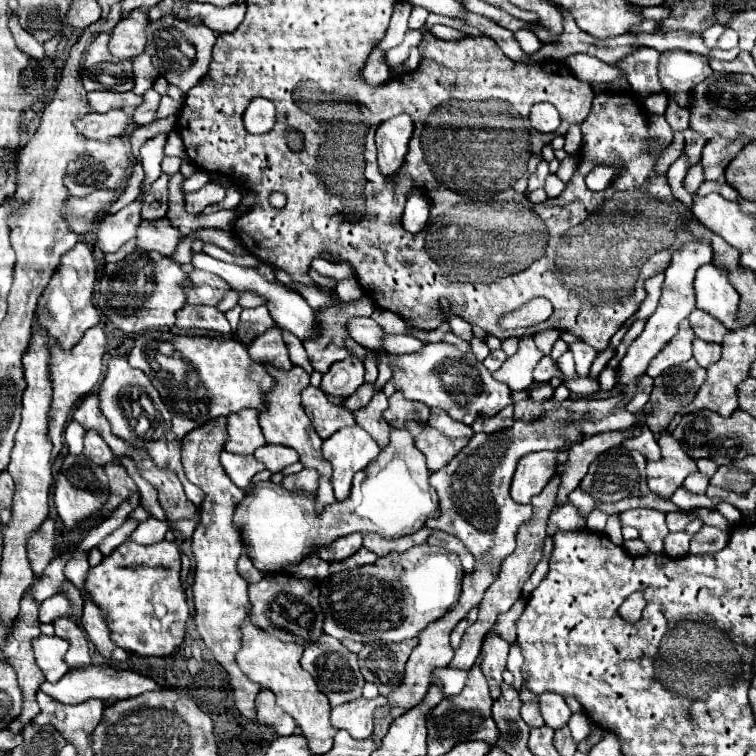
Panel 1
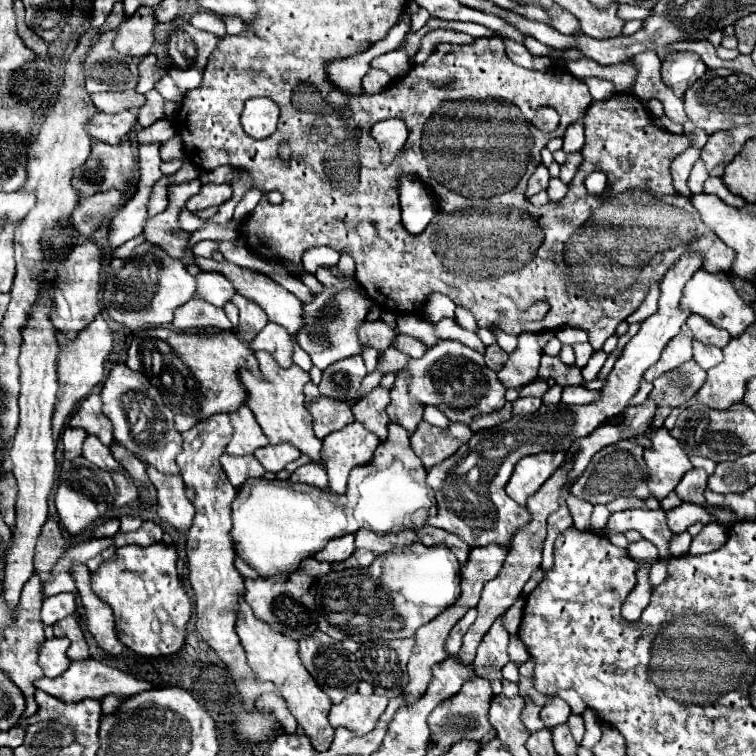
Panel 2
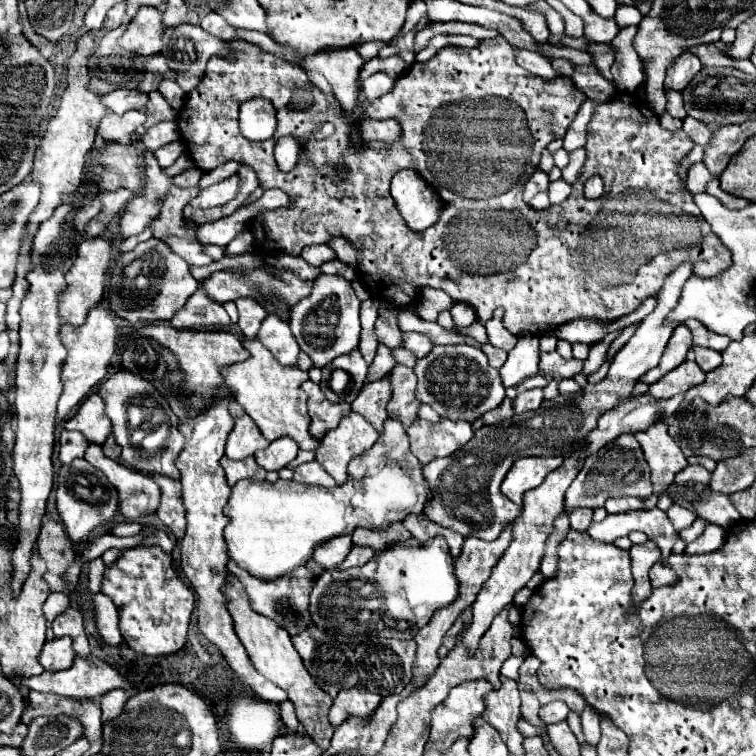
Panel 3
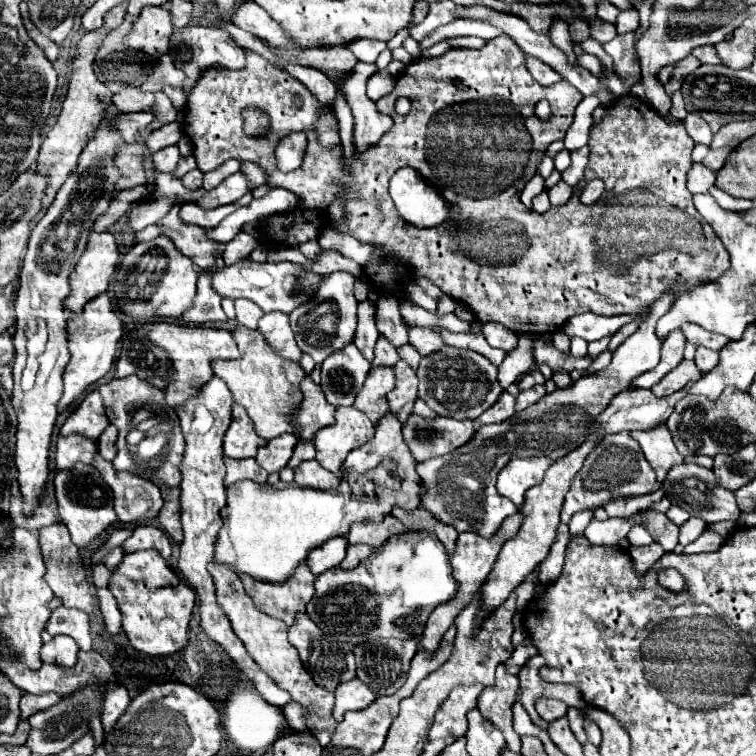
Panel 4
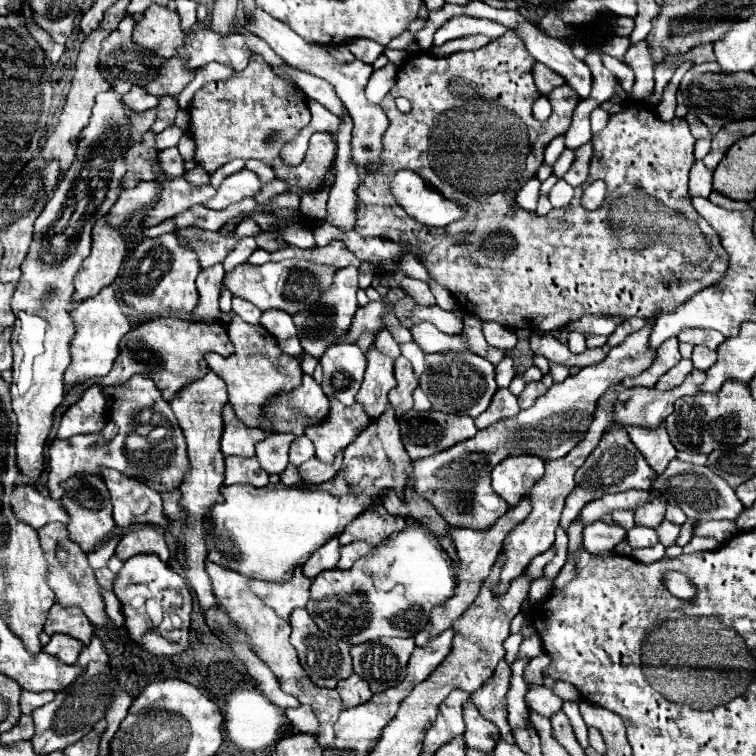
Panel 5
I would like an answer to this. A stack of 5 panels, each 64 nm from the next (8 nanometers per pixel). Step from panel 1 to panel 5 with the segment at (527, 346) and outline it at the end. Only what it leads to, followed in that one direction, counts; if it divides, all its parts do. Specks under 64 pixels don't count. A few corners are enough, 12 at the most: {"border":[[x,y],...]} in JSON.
{"border":[[506,356],[496,366],[496,382],[508,388],[516,376],[516,362]]}

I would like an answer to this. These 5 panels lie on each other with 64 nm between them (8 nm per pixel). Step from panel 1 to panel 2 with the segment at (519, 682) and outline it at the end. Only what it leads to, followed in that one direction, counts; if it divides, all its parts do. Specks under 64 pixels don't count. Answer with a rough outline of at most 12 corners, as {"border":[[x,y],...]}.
{"border":[[517,635],[510,636],[510,661],[521,666],[529,658]]}

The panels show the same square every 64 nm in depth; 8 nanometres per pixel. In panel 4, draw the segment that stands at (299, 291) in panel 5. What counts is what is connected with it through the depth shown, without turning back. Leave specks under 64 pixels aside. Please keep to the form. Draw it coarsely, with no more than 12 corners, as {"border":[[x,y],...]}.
{"border":[[252,260],[212,276],[222,298],[290,314],[322,276]]}

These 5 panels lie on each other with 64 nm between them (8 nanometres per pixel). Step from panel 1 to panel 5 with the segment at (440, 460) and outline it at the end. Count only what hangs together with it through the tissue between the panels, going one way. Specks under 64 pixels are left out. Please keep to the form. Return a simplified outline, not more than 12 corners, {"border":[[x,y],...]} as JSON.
{"border":[[410,410],[400,422],[412,460],[478,432],[472,418]]}

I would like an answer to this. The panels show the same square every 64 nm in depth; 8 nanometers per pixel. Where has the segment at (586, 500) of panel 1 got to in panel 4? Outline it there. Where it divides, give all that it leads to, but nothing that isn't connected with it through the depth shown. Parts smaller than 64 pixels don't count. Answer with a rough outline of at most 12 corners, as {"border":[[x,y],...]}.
{"border":[[582,510],[568,522],[570,534],[580,536],[592,512]]}

